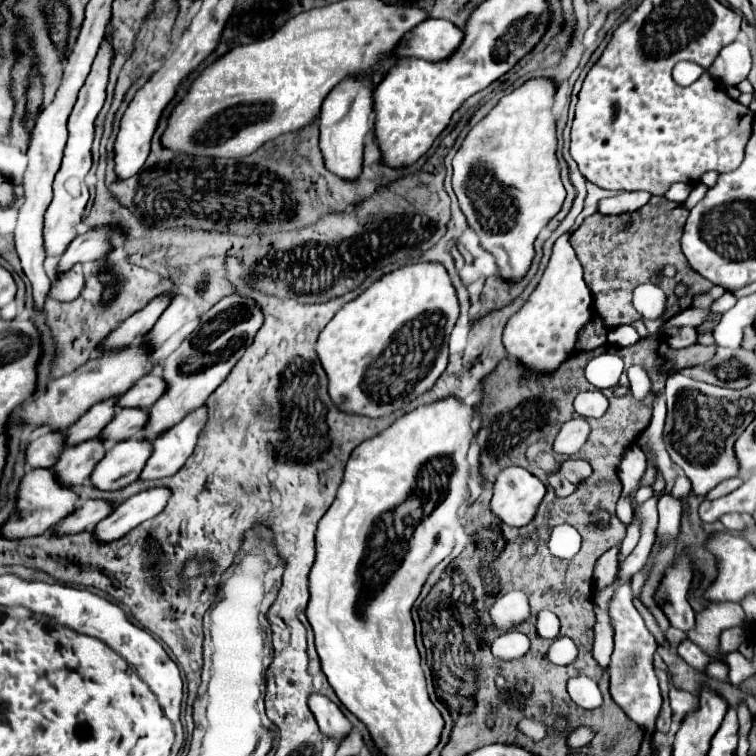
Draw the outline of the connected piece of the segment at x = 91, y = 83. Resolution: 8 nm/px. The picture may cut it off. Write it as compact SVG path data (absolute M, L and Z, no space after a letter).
M102 41L100 51L94 59L92 71L86 79L86 83L82 85L82 89L78 91L78 101L70 113L68 119L68 143L64 149L64 159L62 159L62 167L54 179L54 199L46 211L44 217L44 251L48 257L60 257L62 251L66 251L66 247L70 245L70 239L74 239L76 233L76 225L82 221L82 211L86 207L88 201L88 187L84 183L86 173L92 167L92 157L90 157L90 147L92 147L92 139L94 139L94 119L100 113L104 99L106 99L106 79L108 79L108 69L112 63L112 47L110 43Z

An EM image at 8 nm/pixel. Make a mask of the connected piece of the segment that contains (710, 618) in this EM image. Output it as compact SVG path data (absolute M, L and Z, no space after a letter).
M739 603L712 604L695 614L696 623L688 631L688 639L706 649L711 657L718 656L720 631L737 625L747 625L747 618Z

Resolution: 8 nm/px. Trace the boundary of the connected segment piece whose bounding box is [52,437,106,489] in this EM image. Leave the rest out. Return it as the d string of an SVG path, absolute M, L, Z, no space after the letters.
M96 437L86 443L80 443L76 447L68 447L62 451L58 463L52 467L54 477L64 487L80 487L84 479L88 479L96 467L96 463L104 457L106 447Z

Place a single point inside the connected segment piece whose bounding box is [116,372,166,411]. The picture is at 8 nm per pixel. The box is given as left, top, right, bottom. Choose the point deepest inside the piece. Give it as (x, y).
(142, 396)

